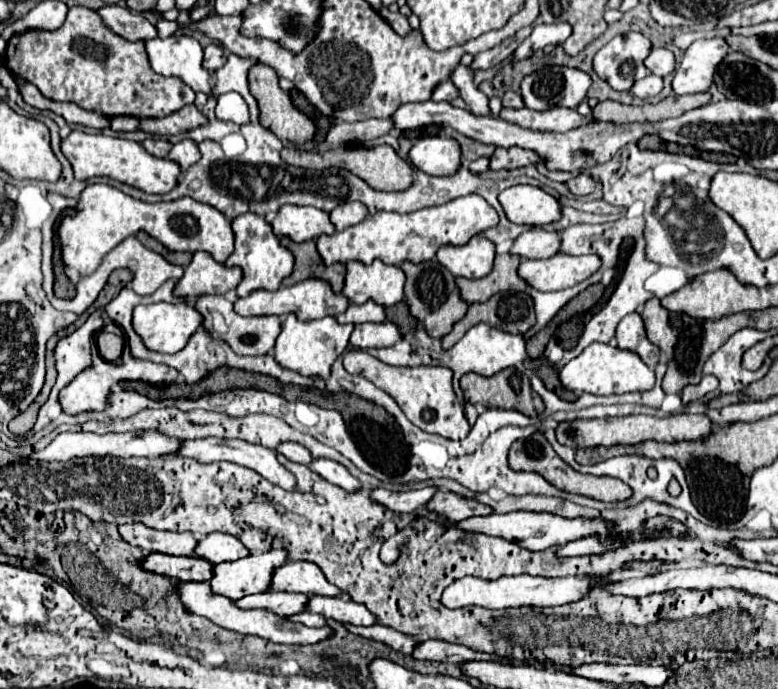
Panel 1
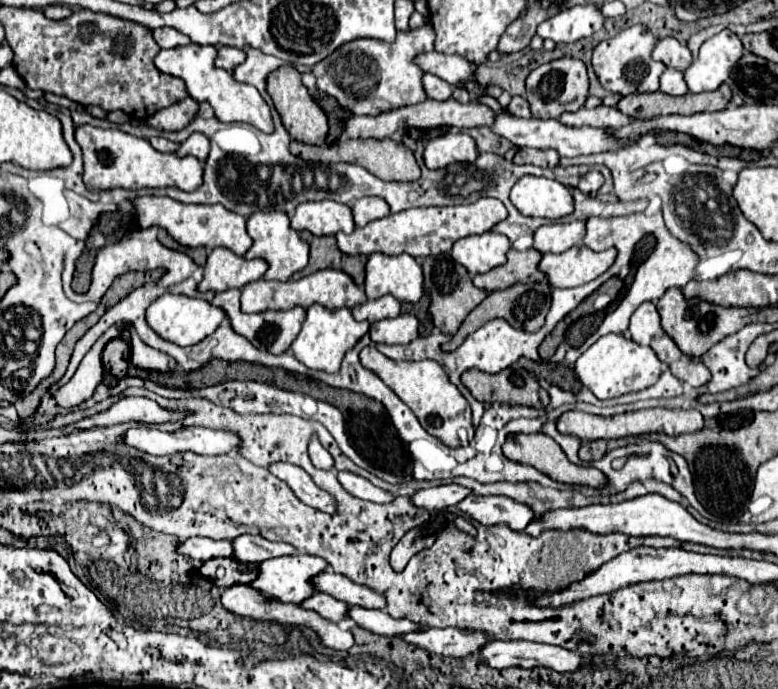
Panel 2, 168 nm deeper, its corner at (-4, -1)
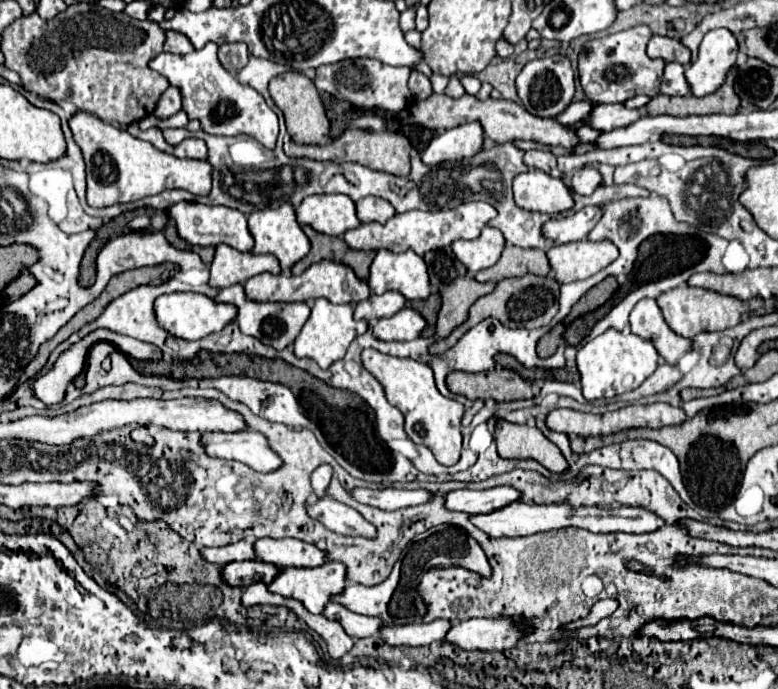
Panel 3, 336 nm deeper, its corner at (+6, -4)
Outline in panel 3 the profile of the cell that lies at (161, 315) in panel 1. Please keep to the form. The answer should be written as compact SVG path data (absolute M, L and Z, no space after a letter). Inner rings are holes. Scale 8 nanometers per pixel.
M169 293L169 295L159 295L155 299L155 319L161 329L165 329L169 335L179 337L179 339L203 339L211 333L221 331L229 321L235 319L237 307L227 305L227 303L213 303L213 299L199 295L199 293Z

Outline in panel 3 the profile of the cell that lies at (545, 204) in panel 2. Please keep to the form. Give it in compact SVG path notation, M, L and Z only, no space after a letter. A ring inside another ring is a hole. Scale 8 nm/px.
M539 169L515 177L513 197L515 197L515 205L525 211L557 215L573 209L571 191L563 185L563 181Z

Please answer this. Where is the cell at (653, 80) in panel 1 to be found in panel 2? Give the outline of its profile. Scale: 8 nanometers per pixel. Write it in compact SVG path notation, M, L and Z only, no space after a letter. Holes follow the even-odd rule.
M667 68L661 76L661 92L665 94L671 94L671 96L681 96L681 94L687 94L689 88L683 80L683 72L681 70L675 70L675 68Z

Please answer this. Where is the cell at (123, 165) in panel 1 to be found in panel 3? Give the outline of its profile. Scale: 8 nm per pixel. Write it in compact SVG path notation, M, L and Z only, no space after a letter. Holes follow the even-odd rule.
M77 113L69 119L73 139L83 151L87 167L87 203L91 207L109 207L115 203L137 201L165 189L183 189L193 195L207 195L211 191L211 165L197 159L177 159L141 141L127 131L103 123L89 113Z

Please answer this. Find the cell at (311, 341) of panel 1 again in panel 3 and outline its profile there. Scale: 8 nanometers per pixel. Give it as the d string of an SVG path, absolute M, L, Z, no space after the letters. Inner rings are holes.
M317 299L311 307L311 315L307 319L307 323L303 325L301 333L297 335L295 343L293 343L293 353L297 357L307 357L313 359L321 369L327 369L331 363L339 361L349 343L359 335L363 335L367 331L367 323L365 321L355 321L353 319L353 307L351 305L333 305L325 299Z

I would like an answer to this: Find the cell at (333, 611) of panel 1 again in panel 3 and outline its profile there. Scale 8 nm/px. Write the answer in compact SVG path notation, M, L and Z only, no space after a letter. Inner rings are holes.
M431 621L417 625L381 625L379 635L389 645L423 647L431 641L441 641L449 629L449 621Z

